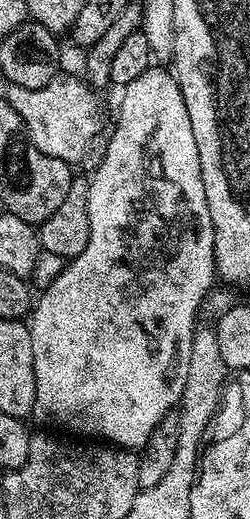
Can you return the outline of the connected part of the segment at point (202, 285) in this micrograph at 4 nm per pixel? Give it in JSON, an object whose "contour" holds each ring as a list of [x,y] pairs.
{"contour":[[[150,67],[142,71],[142,75],[134,79],[134,83],[123,86],[122,93],[124,98],[120,101],[120,118],[115,118],[116,130],[113,138],[110,139],[109,149],[101,166],[91,174],[88,182],[90,243],[86,243],[86,251],[82,251],[82,255],[71,258],[61,274],[39,294],[30,313],[36,380],[34,413],[35,416],[40,417],[49,413],[54,420],[61,421],[62,424],[69,425],[80,433],[93,433],[96,436],[93,438],[103,439],[121,449],[140,451],[150,439],[154,427],[158,427],[161,419],[169,416],[180,404],[182,387],[186,387],[186,371],[190,371],[192,340],[198,328],[196,312],[199,311],[212,281],[217,280],[216,256],[214,255],[214,223],[210,219],[210,207],[206,203],[206,187],[202,187],[198,143],[194,139],[194,127],[190,127],[186,99],[182,99],[180,94],[180,82],[167,68]]]}

